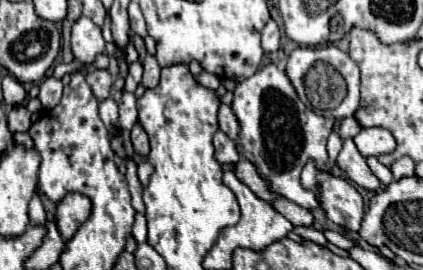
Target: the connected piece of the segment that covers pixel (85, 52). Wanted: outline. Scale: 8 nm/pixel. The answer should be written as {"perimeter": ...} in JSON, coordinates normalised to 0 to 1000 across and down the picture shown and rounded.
{"perimeter":[[[189,59],[170,96],[170,200],[199,237],[217,244],[227,207],[246,200],[251,156],[241,141],[241,111],[203,59]]]}

